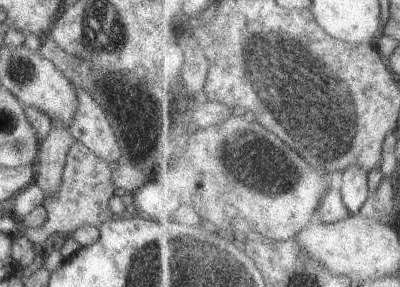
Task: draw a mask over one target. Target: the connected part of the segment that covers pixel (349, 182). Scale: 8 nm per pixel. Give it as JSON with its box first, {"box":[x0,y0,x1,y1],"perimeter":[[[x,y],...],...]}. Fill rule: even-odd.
{"box":[340,165,370,215],"perimeter":[[[359,165],[343,172],[340,177],[344,203],[353,215],[360,215],[361,208],[370,199],[369,176]]]}

